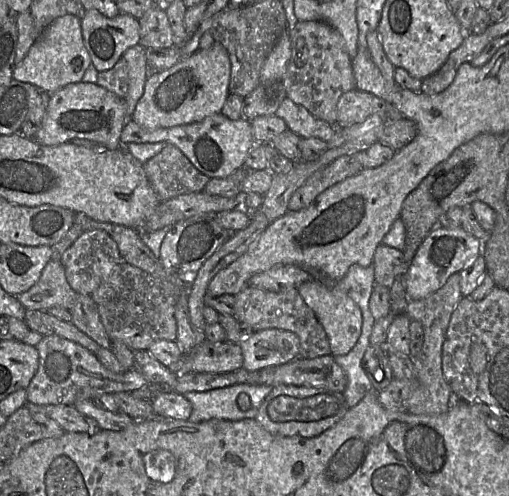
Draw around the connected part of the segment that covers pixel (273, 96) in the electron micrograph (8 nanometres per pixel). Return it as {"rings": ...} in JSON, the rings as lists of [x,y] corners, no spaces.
{"rings":[[[282,80],[259,83],[244,98],[243,118],[252,120],[258,116],[274,115],[286,97]]]}

